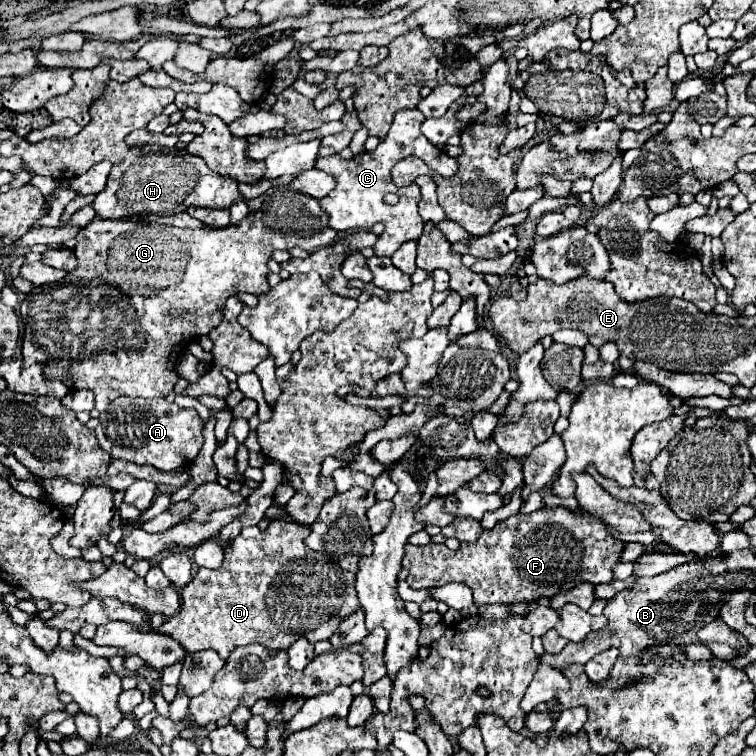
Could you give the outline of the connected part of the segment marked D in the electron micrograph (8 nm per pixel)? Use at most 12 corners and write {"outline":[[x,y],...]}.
{"outline":[[272,519],[200,567],[160,633],[186,653],[332,637],[354,573]]}

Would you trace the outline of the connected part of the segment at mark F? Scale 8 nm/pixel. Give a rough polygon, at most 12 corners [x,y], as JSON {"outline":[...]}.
{"outline":[[570,509],[512,515],[458,551],[406,545],[412,589],[476,607],[610,583],[624,541]]}

